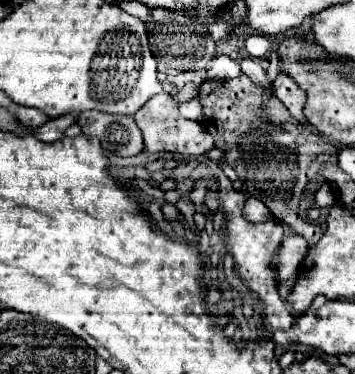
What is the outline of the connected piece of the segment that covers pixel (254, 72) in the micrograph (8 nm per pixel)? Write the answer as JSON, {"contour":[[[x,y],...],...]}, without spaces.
{"contour":[[[240,58],[240,60],[238,60],[238,64],[240,64],[242,72],[244,72],[252,82],[256,82],[256,84],[264,86],[266,90],[272,90],[270,82],[266,80],[266,72],[262,70],[262,66],[260,66],[258,58]]]}

